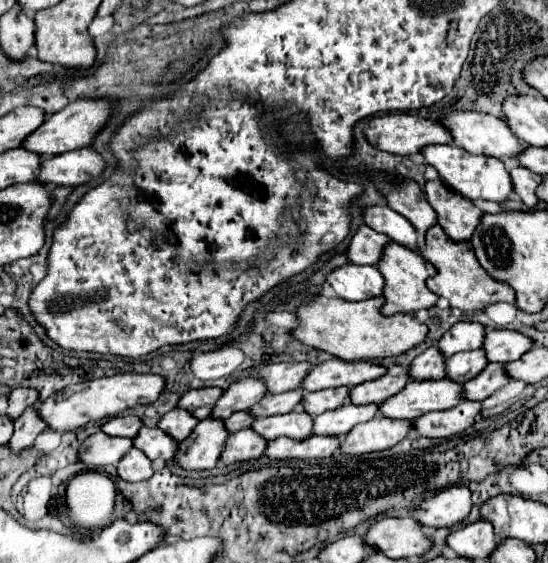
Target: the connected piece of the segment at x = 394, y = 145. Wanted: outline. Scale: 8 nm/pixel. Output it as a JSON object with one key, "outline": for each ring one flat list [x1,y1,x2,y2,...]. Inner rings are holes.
{"outline":[[385,114,369,120,365,138,371,146,391,154,415,154,427,144,449,144,449,132,415,114]]}

